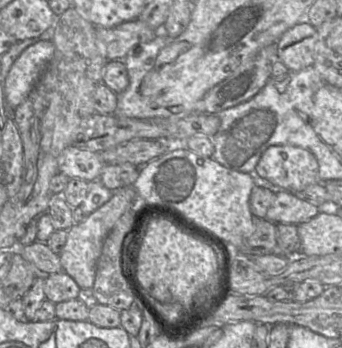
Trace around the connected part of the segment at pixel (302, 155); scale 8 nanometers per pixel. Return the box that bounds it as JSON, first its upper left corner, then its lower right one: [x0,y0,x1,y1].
[254,146,319,194]

